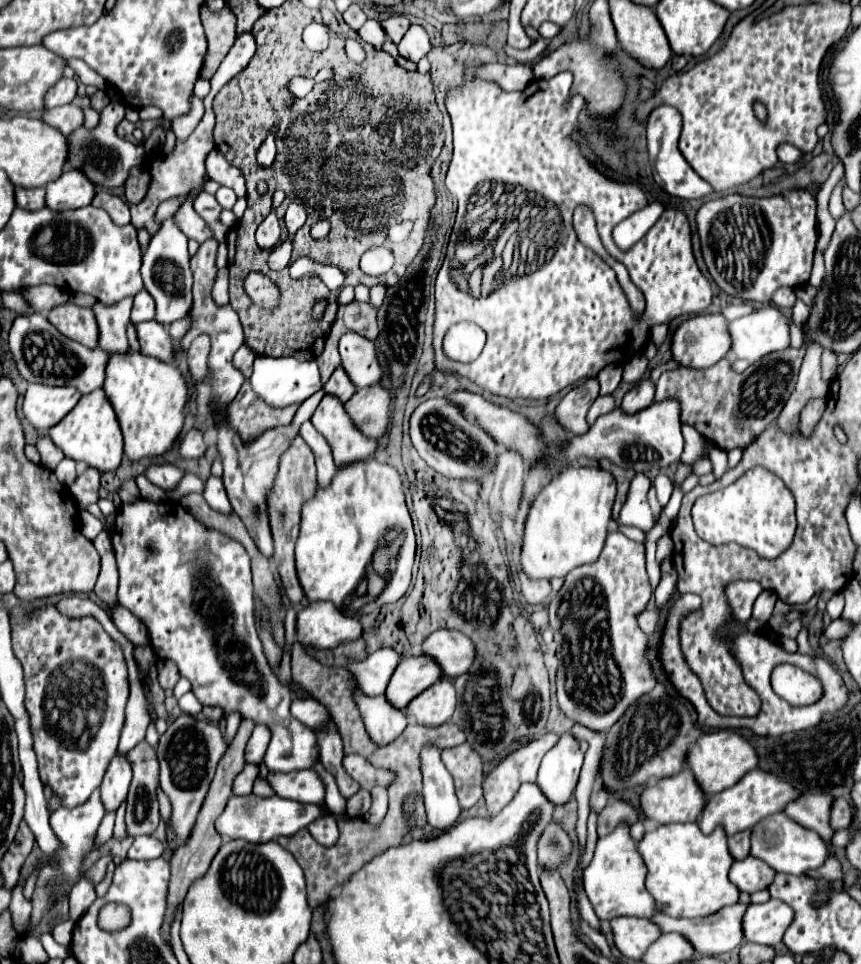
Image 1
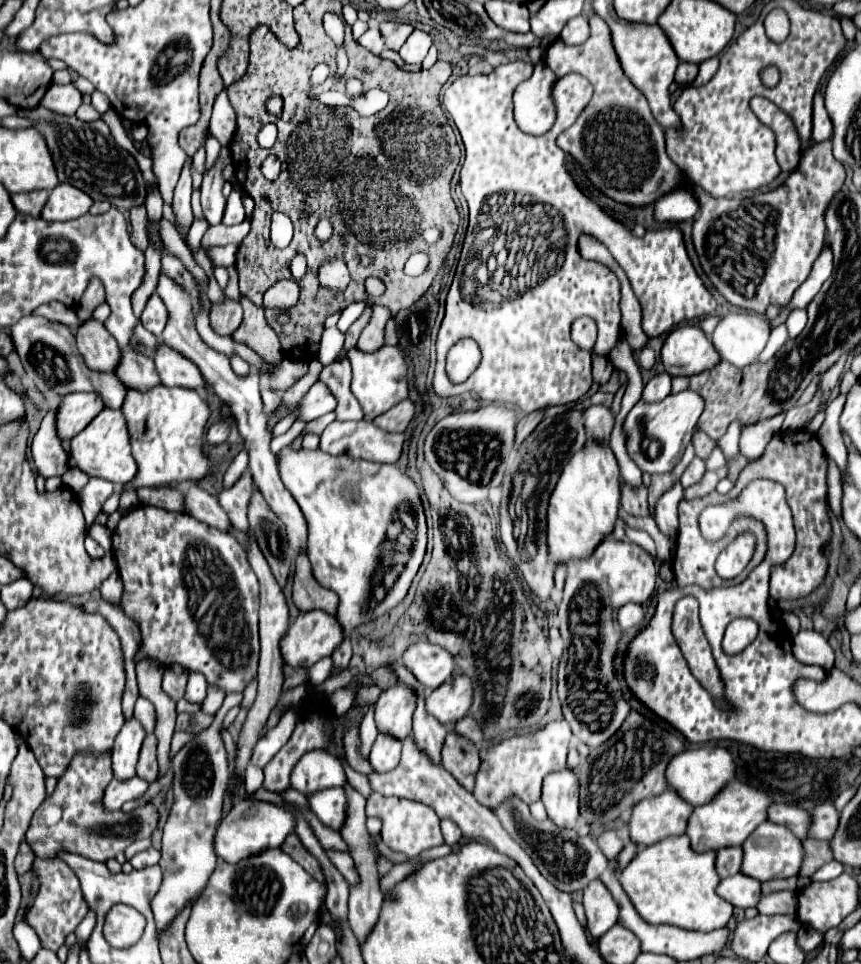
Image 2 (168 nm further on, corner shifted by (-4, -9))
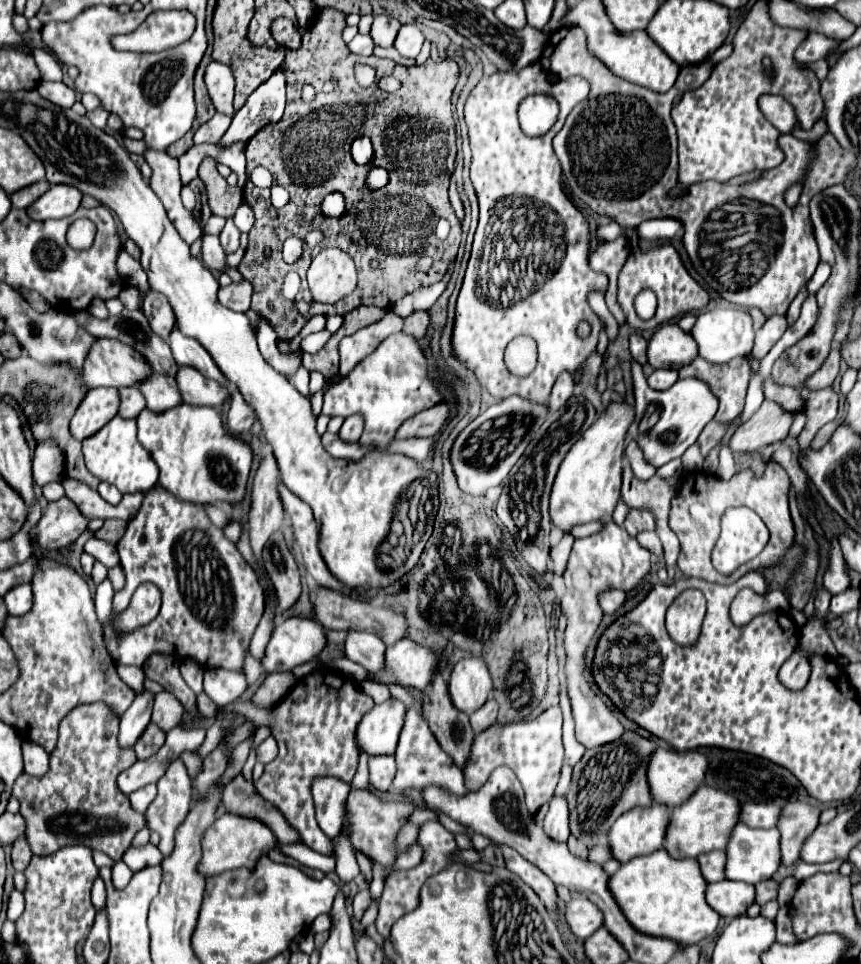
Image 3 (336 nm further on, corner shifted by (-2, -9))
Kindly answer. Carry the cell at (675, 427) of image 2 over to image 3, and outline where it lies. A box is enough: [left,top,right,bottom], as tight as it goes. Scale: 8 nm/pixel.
[628,360,718,468]

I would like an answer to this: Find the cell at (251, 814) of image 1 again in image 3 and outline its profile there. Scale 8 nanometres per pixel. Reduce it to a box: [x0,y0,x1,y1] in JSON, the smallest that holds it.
[198,812,276,876]

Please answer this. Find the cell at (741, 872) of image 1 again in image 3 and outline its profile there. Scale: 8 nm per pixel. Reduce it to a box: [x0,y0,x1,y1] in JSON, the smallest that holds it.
[706,880,754,916]

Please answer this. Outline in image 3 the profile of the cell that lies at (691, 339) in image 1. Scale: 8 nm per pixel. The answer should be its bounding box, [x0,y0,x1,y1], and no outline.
[648,324,698,368]

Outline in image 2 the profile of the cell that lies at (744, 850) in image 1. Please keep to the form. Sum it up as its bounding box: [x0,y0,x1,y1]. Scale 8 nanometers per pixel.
[716,848,742,878]

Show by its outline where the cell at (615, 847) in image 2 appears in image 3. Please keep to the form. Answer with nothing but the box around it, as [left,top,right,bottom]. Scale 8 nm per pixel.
[588,846,612,864]

